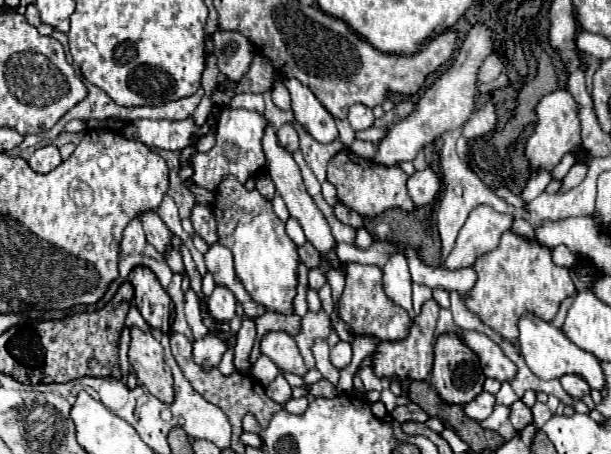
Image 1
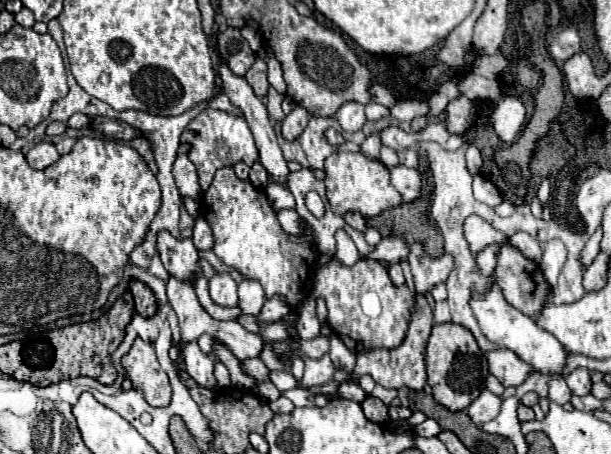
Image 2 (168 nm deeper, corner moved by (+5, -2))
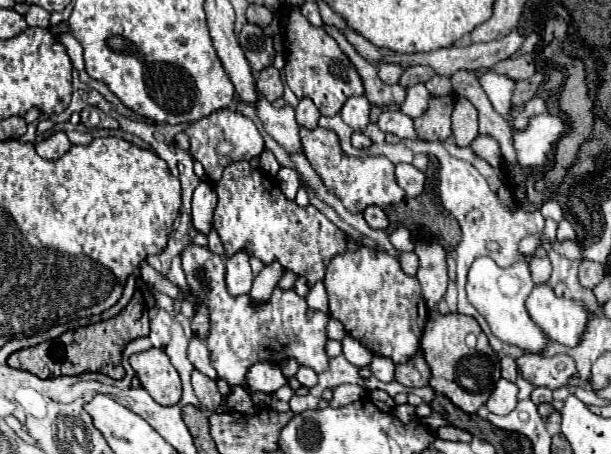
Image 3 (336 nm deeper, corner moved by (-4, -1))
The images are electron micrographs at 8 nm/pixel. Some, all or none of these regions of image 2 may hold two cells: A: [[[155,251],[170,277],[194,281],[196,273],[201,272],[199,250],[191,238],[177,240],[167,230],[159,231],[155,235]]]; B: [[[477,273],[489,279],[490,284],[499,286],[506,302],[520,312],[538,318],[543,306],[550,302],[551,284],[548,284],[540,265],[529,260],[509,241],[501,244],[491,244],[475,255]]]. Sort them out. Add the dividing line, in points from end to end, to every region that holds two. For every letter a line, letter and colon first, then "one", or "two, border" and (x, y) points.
A: one
B: two, border (500, 244), (496, 253), (496, 264), (489, 278)

